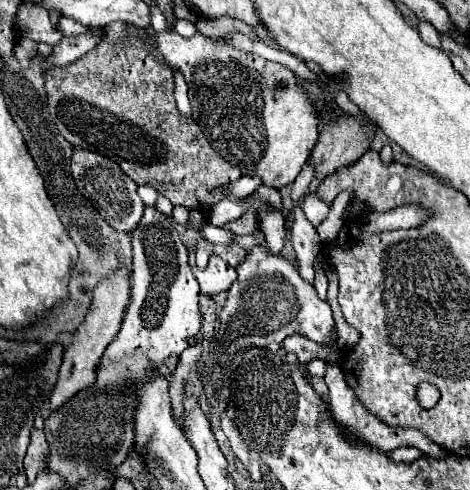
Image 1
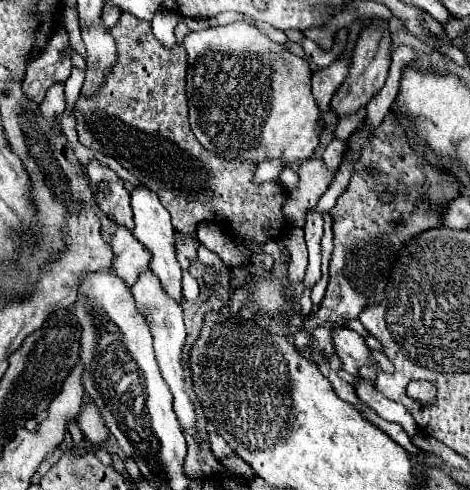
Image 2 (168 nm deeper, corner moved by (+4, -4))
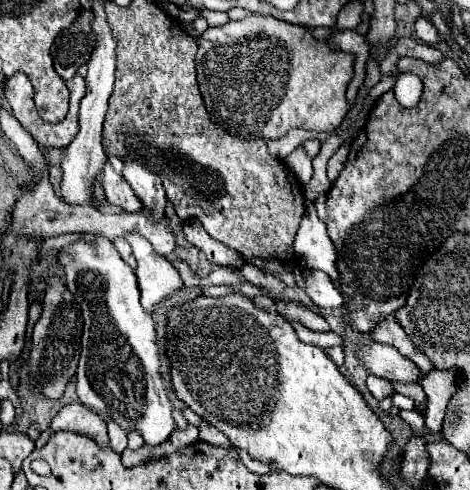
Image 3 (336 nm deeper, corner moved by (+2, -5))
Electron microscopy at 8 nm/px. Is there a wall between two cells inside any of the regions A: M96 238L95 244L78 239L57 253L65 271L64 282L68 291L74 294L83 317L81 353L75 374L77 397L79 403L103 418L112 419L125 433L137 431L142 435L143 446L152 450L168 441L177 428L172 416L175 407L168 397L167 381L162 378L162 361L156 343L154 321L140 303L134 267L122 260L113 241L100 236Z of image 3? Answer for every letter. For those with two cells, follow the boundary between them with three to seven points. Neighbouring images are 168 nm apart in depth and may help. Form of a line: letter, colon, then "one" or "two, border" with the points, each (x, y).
A: one

